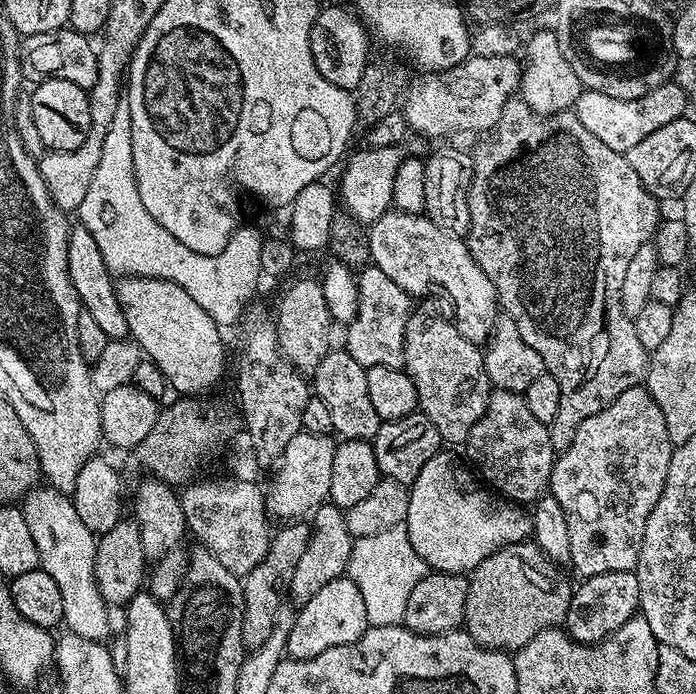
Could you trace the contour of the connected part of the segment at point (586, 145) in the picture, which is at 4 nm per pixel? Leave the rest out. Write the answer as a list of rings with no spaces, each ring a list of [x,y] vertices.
[[[513,98],[506,102],[500,112],[495,128],[487,137],[488,144],[481,146],[472,156],[472,181],[468,187],[468,209],[470,210],[470,227],[466,233],[466,243],[474,262],[482,266],[486,278],[494,282],[496,299],[503,315],[514,318],[514,326],[518,326],[518,334],[522,334],[522,342],[534,350],[544,363],[544,371],[554,374],[558,386],[562,390],[562,398],[558,405],[558,418],[548,425],[553,452],[559,454],[567,450],[574,439],[575,431],[584,419],[593,417],[604,410],[628,387],[639,385],[645,379],[648,370],[650,353],[638,342],[638,334],[634,334],[632,320],[620,304],[622,278],[626,278],[626,266],[630,266],[630,258],[638,251],[638,246],[649,243],[656,235],[656,228],[662,219],[661,201],[650,195],[646,186],[638,182],[638,174],[634,174],[634,166],[630,166],[627,155],[610,150],[578,122],[575,111],[559,112],[553,116],[539,116],[526,106],[526,102]]]

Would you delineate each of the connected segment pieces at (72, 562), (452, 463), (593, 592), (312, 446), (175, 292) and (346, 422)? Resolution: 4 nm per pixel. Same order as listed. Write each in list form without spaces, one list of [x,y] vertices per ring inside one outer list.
[[[37,486],[29,490],[28,495],[23,497],[22,511],[26,527],[34,537],[34,546],[38,546],[40,567],[54,578],[54,582],[58,582],[58,590],[62,593],[63,627],[82,638],[107,641],[108,631],[112,628],[108,621],[110,606],[102,598],[94,578],[97,533],[82,522],[78,510],[72,505],[71,495],[51,486]]]
[[[447,451],[436,452],[408,488],[408,513],[403,525],[408,530],[410,546],[418,550],[418,558],[425,560],[429,569],[470,574],[499,548],[529,539],[532,536],[532,518],[521,505],[509,502],[489,491],[467,467],[464,469]]]
[[[616,571],[616,572],[606,572],[604,574],[596,574],[592,576],[585,577],[580,583],[580,586],[576,586],[573,589],[573,594],[571,601],[569,603],[569,608],[567,610],[567,616],[564,621],[564,628],[568,635],[573,639],[578,641],[580,644],[598,644],[603,641],[608,636],[612,636],[614,633],[620,629],[626,621],[629,620],[630,617],[637,615],[640,607],[640,595],[639,595],[639,587],[638,587],[638,578],[636,576],[635,571]]]
[[[303,430],[290,438],[286,450],[278,457],[272,485],[266,488],[264,507],[269,517],[276,519],[277,516],[280,522],[292,522],[307,517],[328,500],[330,470],[334,467],[336,445],[337,441],[332,436],[310,434]]]
[[[126,276],[115,281],[116,297],[122,306],[124,321],[128,327],[128,336],[135,340],[141,353],[147,359],[153,360],[168,379],[169,389],[176,394],[183,394],[188,398],[196,398],[200,392],[208,392],[224,376],[224,344],[220,341],[222,329],[220,325],[186,294],[182,286],[169,280],[154,278],[153,276]]]
[[[330,350],[314,373],[314,394],[326,402],[330,418],[334,421],[333,433],[346,440],[373,441],[382,423],[378,410],[370,402],[370,389],[366,387],[366,369],[343,350]]]

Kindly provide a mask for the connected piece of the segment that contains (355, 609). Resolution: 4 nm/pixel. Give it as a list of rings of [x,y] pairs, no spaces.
[[[347,575],[326,582],[310,602],[299,605],[296,612],[294,630],[290,630],[287,655],[294,660],[309,660],[330,646],[346,646],[358,638],[370,627],[366,618],[366,605],[362,602],[362,593]]]

